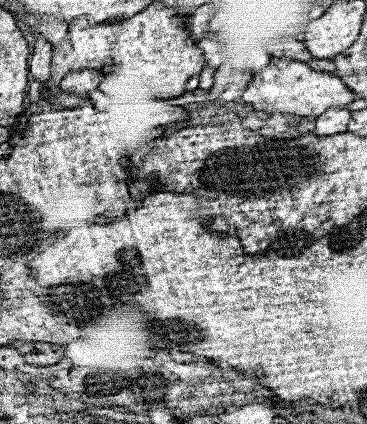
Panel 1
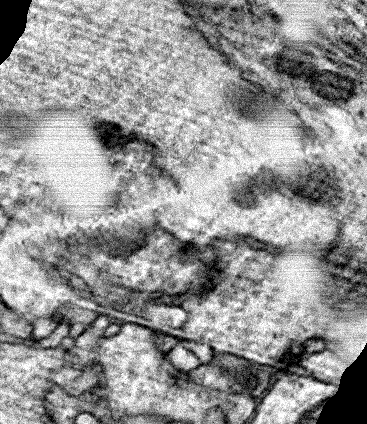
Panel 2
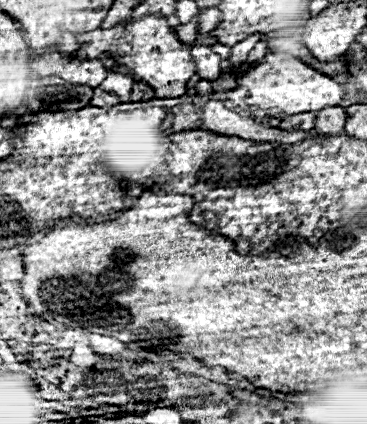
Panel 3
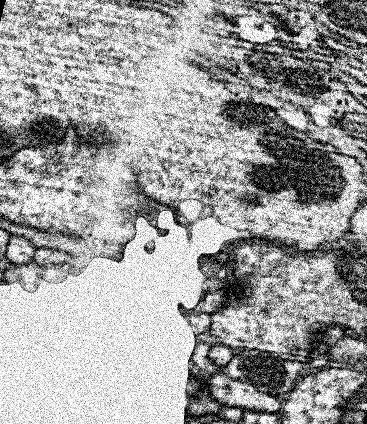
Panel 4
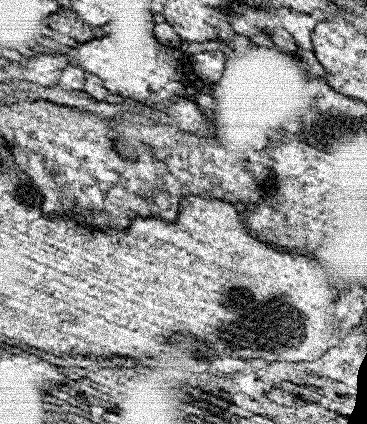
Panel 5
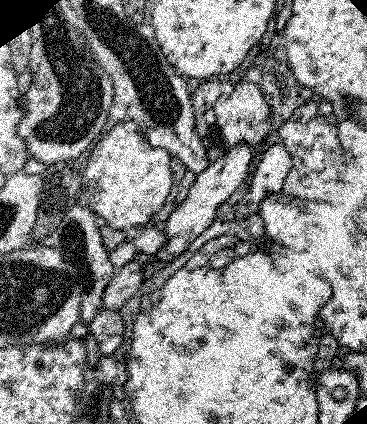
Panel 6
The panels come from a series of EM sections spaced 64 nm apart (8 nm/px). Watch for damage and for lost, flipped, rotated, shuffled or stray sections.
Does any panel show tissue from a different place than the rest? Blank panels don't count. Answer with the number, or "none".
6

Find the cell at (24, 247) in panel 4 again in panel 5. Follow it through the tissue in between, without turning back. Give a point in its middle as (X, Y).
(73, 78)

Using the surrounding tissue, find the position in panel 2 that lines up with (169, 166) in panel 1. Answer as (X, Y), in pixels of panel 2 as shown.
(168, 263)

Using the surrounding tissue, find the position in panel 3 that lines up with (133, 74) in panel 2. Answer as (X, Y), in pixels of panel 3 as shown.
(290, 311)

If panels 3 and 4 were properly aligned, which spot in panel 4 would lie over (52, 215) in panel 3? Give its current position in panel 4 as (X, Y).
(304, 257)

